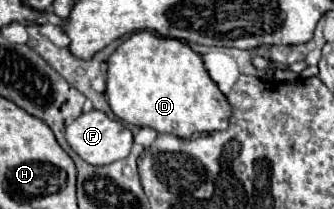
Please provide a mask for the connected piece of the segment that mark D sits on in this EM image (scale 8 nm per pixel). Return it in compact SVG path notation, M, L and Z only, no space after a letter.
M137 31L107 59L105 97L117 119L189 139L195 131L227 129L231 105L203 67L203 59L179 39Z

